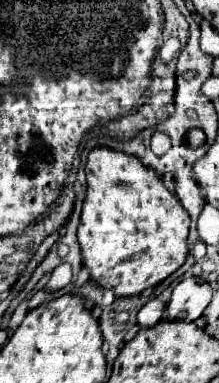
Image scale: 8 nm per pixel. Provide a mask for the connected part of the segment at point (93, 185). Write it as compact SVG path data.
M98 147L88 155L86 179L88 191L78 227L78 243L82 249L84 267L98 287L114 289L116 297L140 295L142 291L162 283L180 265L184 265L190 253L186 243L190 217L176 195L164 187L162 179L152 169L144 169L144 165L140 165L140 161L132 155L116 153L108 147Z

